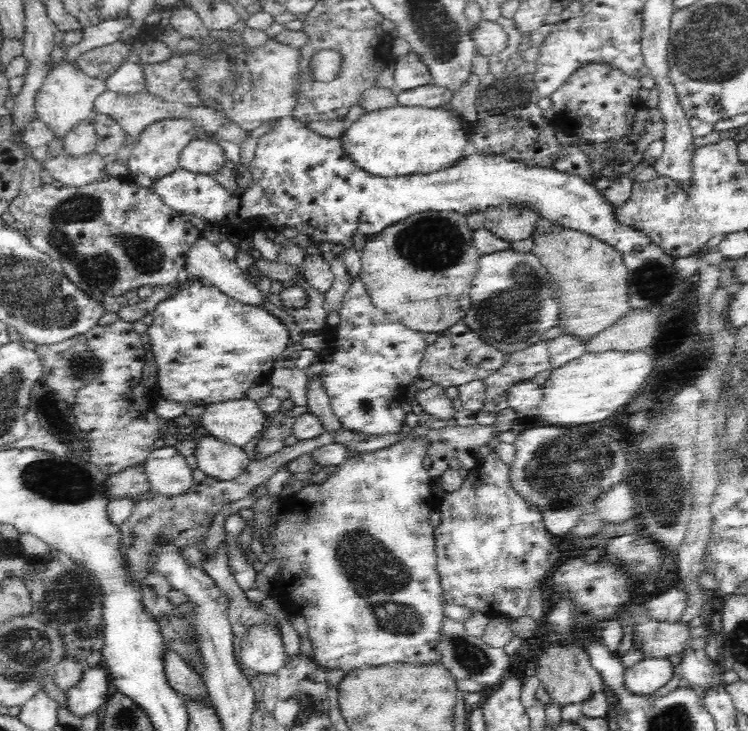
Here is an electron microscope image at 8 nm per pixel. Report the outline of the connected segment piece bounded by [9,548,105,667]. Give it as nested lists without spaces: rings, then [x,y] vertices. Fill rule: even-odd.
[[[50,549],[50,557],[26,556],[22,570],[10,573],[21,580],[29,591],[31,609],[29,614],[36,620],[55,628],[62,637],[64,650],[62,659],[71,658],[80,667],[86,667],[85,660],[90,653],[100,651],[104,646],[104,594],[98,577],[86,565],[78,564],[74,558],[58,549]]]

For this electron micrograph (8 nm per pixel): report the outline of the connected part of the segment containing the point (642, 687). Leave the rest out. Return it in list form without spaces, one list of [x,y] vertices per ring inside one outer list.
[[[644,657],[625,670],[624,687],[634,697],[652,696],[659,688],[668,684],[677,671],[668,658],[658,660]]]

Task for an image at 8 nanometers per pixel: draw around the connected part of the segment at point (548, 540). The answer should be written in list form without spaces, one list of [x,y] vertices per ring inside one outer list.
[[[494,450],[477,461],[476,466],[465,476],[460,490],[446,493],[443,500],[436,504],[441,511],[441,523],[434,529],[434,540],[436,568],[445,592],[445,602],[468,607],[473,612],[483,612],[491,618],[503,616],[518,620],[526,616],[534,588],[560,560],[561,547],[552,542],[552,535],[546,530],[541,511],[530,508],[514,492],[507,466]]]

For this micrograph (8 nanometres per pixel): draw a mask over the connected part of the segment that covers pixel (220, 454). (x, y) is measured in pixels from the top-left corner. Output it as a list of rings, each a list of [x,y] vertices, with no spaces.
[[[200,430],[193,433],[198,448],[196,457],[198,469],[216,481],[230,483],[242,477],[252,464],[250,456],[242,449],[216,440]]]

